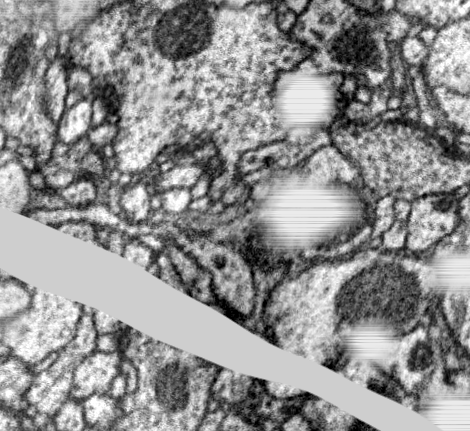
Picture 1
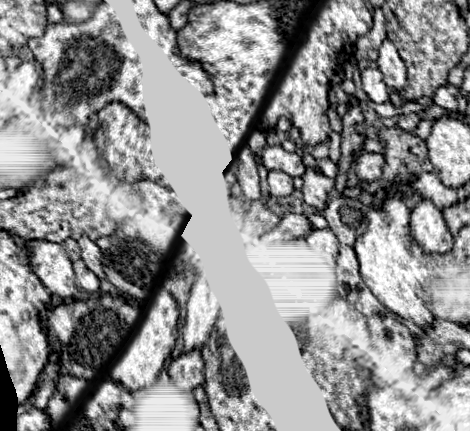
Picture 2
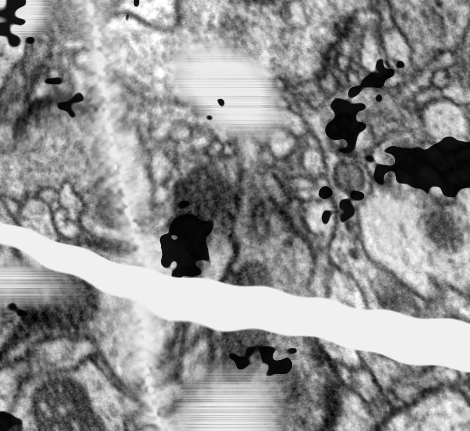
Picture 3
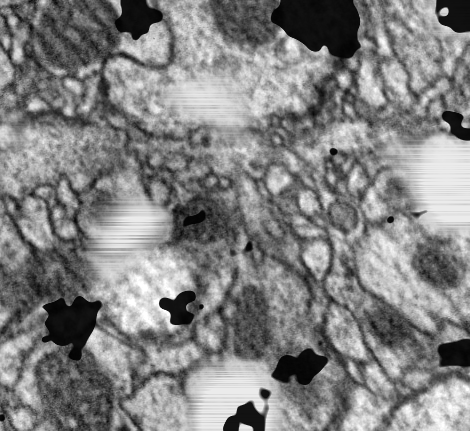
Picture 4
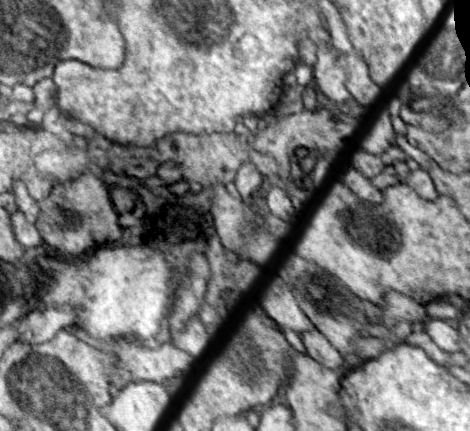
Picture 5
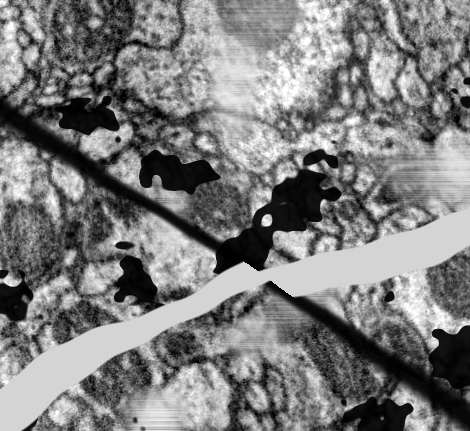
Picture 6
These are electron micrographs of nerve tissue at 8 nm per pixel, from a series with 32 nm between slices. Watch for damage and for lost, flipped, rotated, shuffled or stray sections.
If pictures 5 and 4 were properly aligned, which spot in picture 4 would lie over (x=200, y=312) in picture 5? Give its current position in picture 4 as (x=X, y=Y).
(x=224, y=309)

